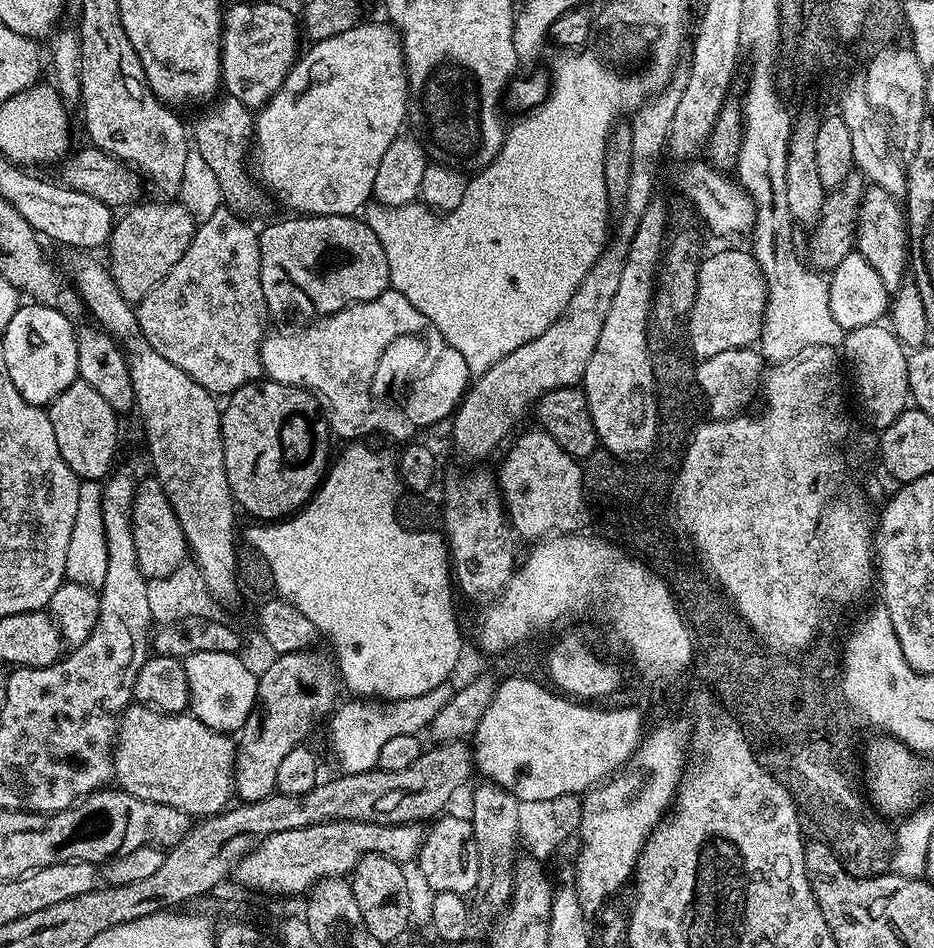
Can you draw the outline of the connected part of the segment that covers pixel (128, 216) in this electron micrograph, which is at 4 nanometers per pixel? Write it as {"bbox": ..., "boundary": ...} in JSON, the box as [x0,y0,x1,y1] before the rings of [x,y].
{"bbox":[108,200,196,304],"boundary":[[[157,200],[150,204],[137,203],[129,207],[121,219],[113,225],[112,235],[108,241],[110,248],[110,262],[108,269],[115,280],[115,284],[121,290],[129,303],[136,304],[150,292],[174,268],[174,264],[182,258],[182,254],[189,248],[196,229],[196,222],[183,205],[177,201]]]}

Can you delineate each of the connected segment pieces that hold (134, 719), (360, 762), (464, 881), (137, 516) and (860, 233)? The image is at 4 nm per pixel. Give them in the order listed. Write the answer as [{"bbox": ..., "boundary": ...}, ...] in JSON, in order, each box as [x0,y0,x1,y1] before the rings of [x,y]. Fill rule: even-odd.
[{"bbox":[112,702,236,818],"boundary":[[[133,702],[118,720],[118,739],[112,750],[114,780],[139,800],[162,802],[193,818],[218,816],[234,796],[236,745],[231,735],[210,730],[191,714],[158,712]]]},{"bbox":[328,682,453,773],"boundary":[[[445,682],[418,698],[406,698],[389,701],[369,700],[366,698],[352,698],[352,701],[343,702],[331,713],[332,725],[328,728],[328,736],[332,739],[332,752],[336,760],[341,764],[345,773],[362,772],[375,769],[378,765],[378,754],[382,754],[382,746],[390,742],[390,738],[398,738],[398,734],[420,734],[427,729],[428,723],[446,706],[446,702],[452,697],[453,685]]]},{"bbox":[418,814,480,898],"boundary":[[[447,814],[441,815],[439,818],[433,819],[431,821],[430,827],[424,833],[424,841],[420,847],[420,855],[418,857],[418,865],[420,864],[420,876],[425,880],[426,883],[432,887],[431,891],[433,893],[445,892],[446,894],[458,894],[465,898],[471,897],[471,892],[475,893],[480,886],[480,851],[476,845],[476,839],[474,838],[474,830],[472,829],[471,819],[465,818],[464,820],[460,816],[446,816]]]},{"bbox":[132,476,188,580],"boundary":[[[148,476],[137,483],[132,506],[132,529],[135,554],[138,555],[139,568],[145,579],[160,580],[168,577],[186,560],[188,551],[181,523],[154,476]]]},{"bbox":[854,187,910,293],"boundary":[[[865,187],[860,213],[856,219],[854,248],[862,258],[866,258],[866,262],[870,262],[870,266],[874,266],[874,271],[878,273],[878,278],[882,278],[882,286],[886,286],[888,293],[897,292],[904,285],[906,273],[910,268],[908,221],[901,203],[886,194],[886,190]]]}]

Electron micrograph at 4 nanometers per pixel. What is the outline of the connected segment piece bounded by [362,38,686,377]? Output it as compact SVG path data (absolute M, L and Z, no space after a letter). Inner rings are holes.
M665 38L662 42L658 42L651 73L643 75L642 80L636 84L616 82L614 78L604 76L600 72L600 68L595 66L590 70L585 70L582 62L577 60L575 55L568 54L568 56L562 57L556 65L550 68L551 92L547 98L532 111L521 115L519 117L521 120L513 128L511 125L507 129L500 153L467 181L465 196L456 209L437 214L421 202L399 204L393 208L389 208L387 204L372 202L363 209L363 219L370 226L370 230L374 230L378 242L382 242L382 250L386 250L386 262L390 266L389 285L404 295L410 302L410 306L414 306L419 312L426 314L428 321L442 334L445 342L454 346L454 350L458 350L458 354L462 354L462 358L466 358L466 366L473 377L481 376L486 370L490 370L490 366L494 366L494 362L506 358L506 354L510 354L514 350L518 350L518 346L538 338L538 334L542 334L542 330L549 328L560 317L562 310L566 308L570 298L576 292L577 286L582 282L582 278L600 256L602 245L606 240L606 228L604 232L604 224L600 221L604 216L604 208L606 209L604 157L608 136L613 132L613 127L618 120L616 115L619 112L625 112L625 114L635 112L653 92L667 84L677 67L676 59L679 58L680 51L685 44L686 40L674 38Z

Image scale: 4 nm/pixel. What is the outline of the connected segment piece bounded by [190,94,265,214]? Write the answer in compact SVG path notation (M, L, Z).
M227 94L213 99L205 108L208 109L197 118L196 125L191 125L191 143L198 148L203 161L214 170L221 187L223 203L237 214L258 211L264 204L265 193L258 187L249 169L248 172L244 169L244 155L247 152L249 155L250 145L254 140L253 109L247 108L245 104L238 102L238 98Z

